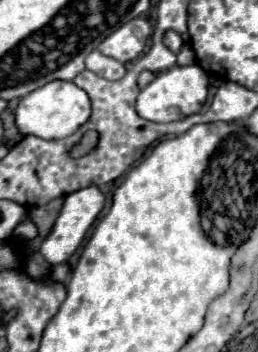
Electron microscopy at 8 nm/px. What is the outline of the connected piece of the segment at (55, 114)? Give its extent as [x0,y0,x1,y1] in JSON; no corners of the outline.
[16,81,90,139]

